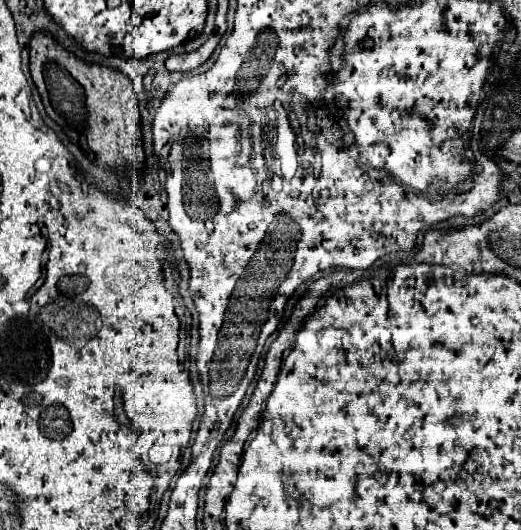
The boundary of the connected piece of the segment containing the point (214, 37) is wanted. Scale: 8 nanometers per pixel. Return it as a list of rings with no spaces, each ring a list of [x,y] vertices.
[[[212,33],[208,37],[208,41],[200,49],[190,51],[190,53],[184,53],[184,55],[172,55],[172,57],[168,57],[166,69],[168,71],[192,71],[192,69],[204,65],[210,59],[210,55],[214,53],[218,41],[220,41],[220,35],[218,33]]]

